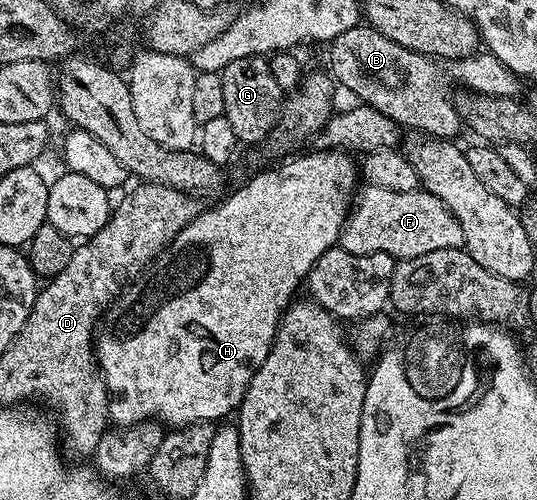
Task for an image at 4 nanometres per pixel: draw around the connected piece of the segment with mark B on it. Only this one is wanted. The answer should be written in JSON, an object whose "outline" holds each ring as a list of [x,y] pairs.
{"outline":[[[358,25],[347,29],[347,33],[339,33],[330,43],[327,44],[329,51],[329,67],[327,71],[338,84],[341,83],[353,95],[358,95],[360,102],[366,107],[379,109],[391,121],[395,121],[398,127],[417,131],[413,133],[424,133],[426,136],[435,139],[452,140],[457,130],[462,130],[463,124],[455,104],[454,96],[449,93],[453,83],[458,83],[459,88],[476,91],[479,95],[495,95],[498,97],[513,97],[518,93],[517,83],[519,76],[511,69],[507,69],[494,55],[478,53],[466,59],[450,59],[448,62],[438,61],[432,55],[420,55],[395,41],[391,37],[383,37],[373,27]]]}

